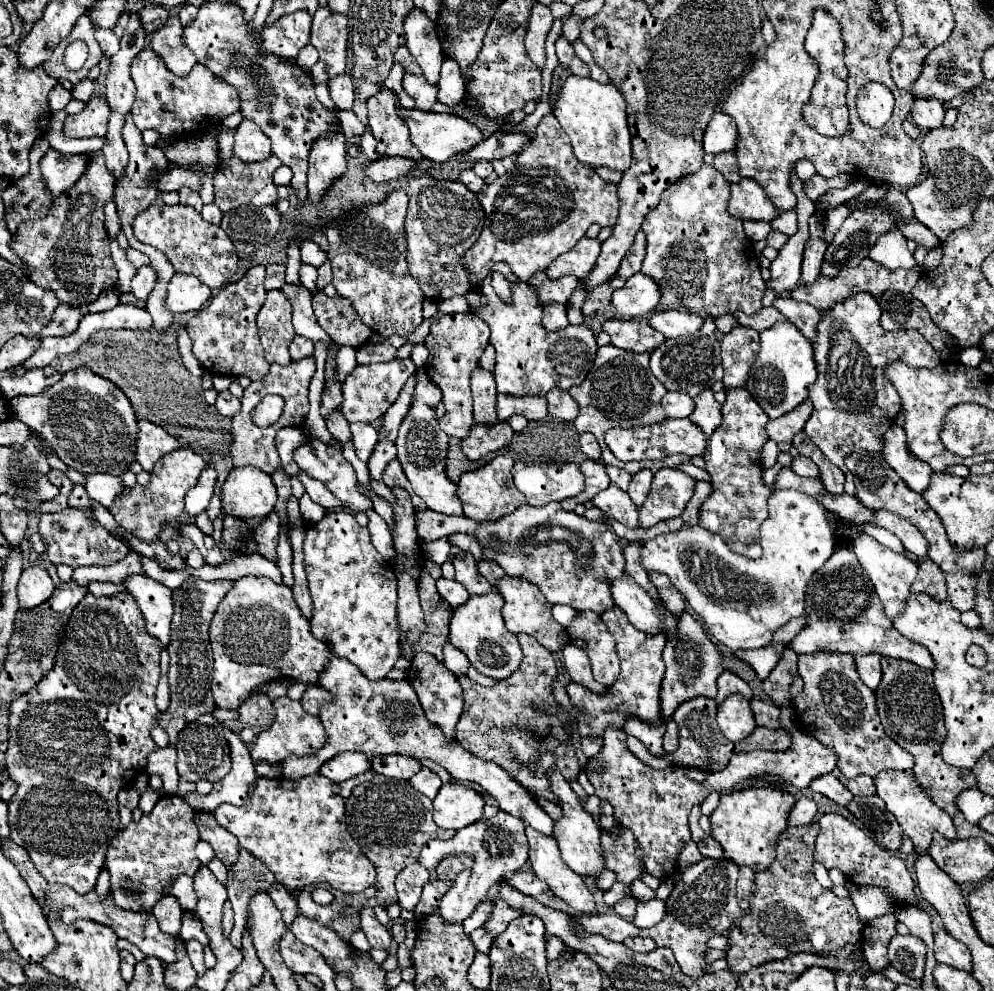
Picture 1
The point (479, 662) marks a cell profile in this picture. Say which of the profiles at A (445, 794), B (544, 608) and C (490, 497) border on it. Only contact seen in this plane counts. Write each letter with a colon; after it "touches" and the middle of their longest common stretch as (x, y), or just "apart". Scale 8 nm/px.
A: apart
B: touches (501, 613)
C: apart

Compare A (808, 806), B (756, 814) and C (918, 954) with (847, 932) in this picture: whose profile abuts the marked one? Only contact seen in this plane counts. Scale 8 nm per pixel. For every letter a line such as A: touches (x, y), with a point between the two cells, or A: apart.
A: touches (801, 825)
B: touches (775, 851)
C: apart

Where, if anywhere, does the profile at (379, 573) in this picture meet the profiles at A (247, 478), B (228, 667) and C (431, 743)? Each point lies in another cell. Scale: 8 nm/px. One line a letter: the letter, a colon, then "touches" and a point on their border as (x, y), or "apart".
A: apart
B: touches (317, 638)
C: touches (354, 665)

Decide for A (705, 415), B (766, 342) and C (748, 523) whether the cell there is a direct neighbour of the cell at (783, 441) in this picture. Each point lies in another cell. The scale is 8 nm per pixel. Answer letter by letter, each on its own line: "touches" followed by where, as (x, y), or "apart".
A: apart
B: touches (790, 410)
C: touches (765, 429)

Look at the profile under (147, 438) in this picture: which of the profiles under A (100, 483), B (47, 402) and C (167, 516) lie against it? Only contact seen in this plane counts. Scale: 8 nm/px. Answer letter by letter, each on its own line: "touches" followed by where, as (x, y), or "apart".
A: apart
B: touches (135, 441)
C: touches (162, 456)

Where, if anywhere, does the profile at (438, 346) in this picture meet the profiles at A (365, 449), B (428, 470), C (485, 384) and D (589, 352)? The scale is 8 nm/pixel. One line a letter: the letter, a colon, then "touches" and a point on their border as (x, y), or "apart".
A: apart
B: touches (441, 428)
C: touches (471, 394)
D: touches (485, 322)

